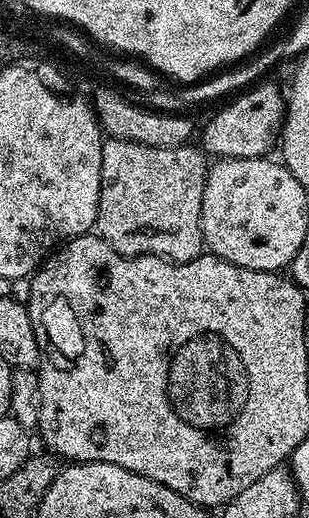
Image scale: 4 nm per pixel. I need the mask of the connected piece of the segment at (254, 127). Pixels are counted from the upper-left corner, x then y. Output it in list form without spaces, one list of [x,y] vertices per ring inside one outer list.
[[[256,84],[246,91],[240,92],[234,99],[228,100],[224,109],[219,109],[207,121],[207,126],[202,126],[201,137],[203,133],[203,145],[201,149],[204,154],[210,155],[215,159],[224,157],[262,157],[268,152],[267,148],[271,144],[276,144],[277,138],[281,133],[281,126],[285,116],[285,93],[281,88],[275,85]]]

